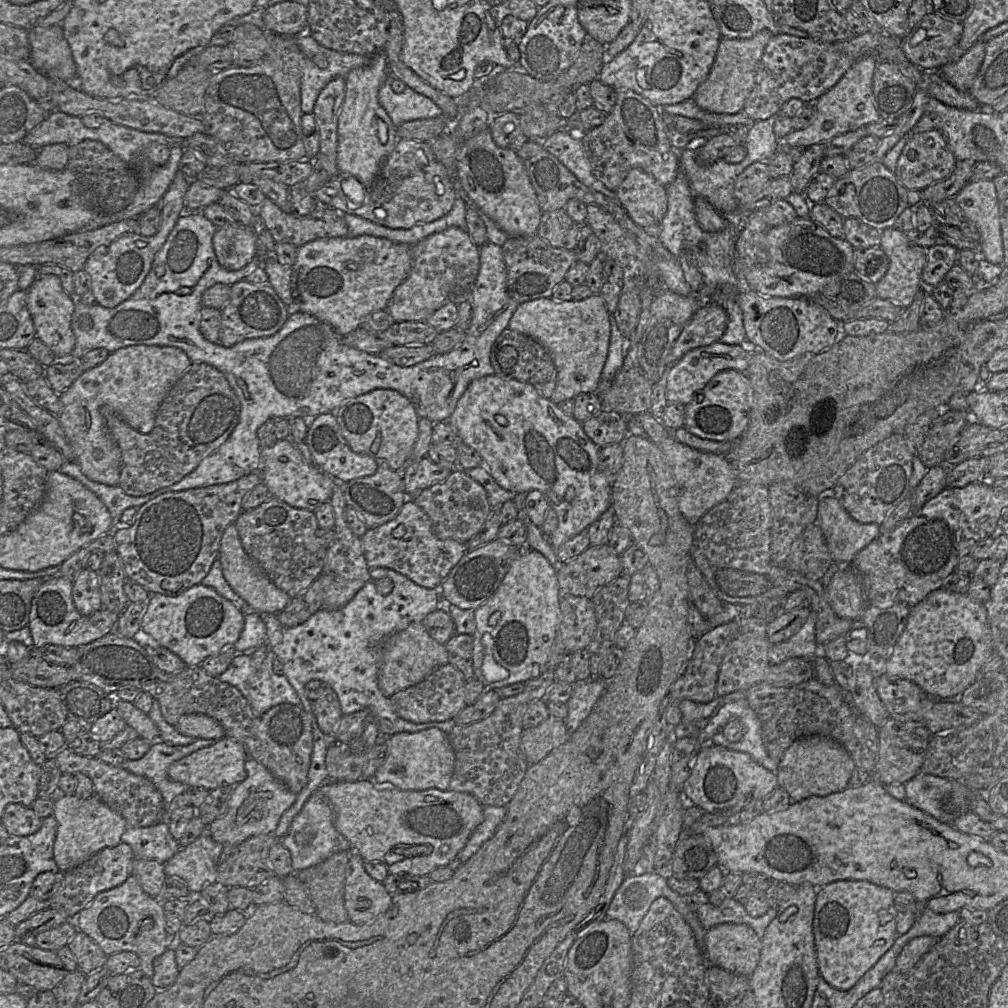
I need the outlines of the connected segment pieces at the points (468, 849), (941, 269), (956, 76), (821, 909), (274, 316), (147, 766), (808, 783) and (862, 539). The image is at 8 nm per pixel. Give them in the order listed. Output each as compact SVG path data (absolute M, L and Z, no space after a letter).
M483 806L483 821L448 866L455 871L468 861L494 835L505 816L506 806Z
M948 243L936 244L927 249L927 262L922 272L922 282L926 290L944 281L947 272L958 263L958 252L956 247Z
M976 41L958 61L942 66L941 76L958 90L968 92L983 63L985 43Z
M838 880L818 888L813 918L819 974L833 988L849 990L892 947L897 933L895 892L863 880Z
M246 280L231 285L230 298L221 309L220 342L232 347L246 339L268 337L276 334L289 317L289 308L269 284L255 284Z
M196 739L191 744L179 746L156 741L152 743L149 751L142 758L126 760L120 767L149 779L160 791L166 805L166 812L170 813L174 798L192 788L169 778L168 769L170 765L214 743L216 743L214 739Z
M809 735L795 740L778 763L778 786L798 802L810 796L825 796L848 787L855 763L842 744L827 736Z
M831 493L819 497L816 523L837 564L850 565L856 554L881 533L878 524L854 520Z

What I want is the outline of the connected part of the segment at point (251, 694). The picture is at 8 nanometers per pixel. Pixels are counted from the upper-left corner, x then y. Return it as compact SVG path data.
M270 649L259 670L251 665L251 656L238 654L229 667L218 677L222 682L226 682L238 688L243 696L248 700L252 710L256 715L261 715L273 706L289 703L302 706L301 699L290 684L285 675L278 675L273 671L273 662L277 656Z

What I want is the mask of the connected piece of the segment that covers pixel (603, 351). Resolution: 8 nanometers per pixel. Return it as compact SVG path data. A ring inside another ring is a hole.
M593 294L581 301L555 300L550 297L524 302L518 305L508 328L537 340L549 352L557 371L556 387L550 398L554 403L573 399L581 393L596 393L607 359L611 335L609 312L600 294Z

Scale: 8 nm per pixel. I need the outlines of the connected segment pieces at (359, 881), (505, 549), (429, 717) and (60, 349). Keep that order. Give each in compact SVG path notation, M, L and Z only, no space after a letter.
M352 852L347 864L344 906L349 921L368 923L383 914L392 902L392 895L382 882L373 879L364 868L363 858Z
M495 539L481 547L468 550L440 585L440 594L444 604L456 605L461 609L478 608L496 591L510 564L522 553L523 549L529 548L516 547Z
M452 664L436 668L420 683L392 695L391 705L395 713L404 720L419 724L443 722L455 718L466 706L463 674Z
M47 274L39 276L27 292L27 309L32 317L36 337L54 354L57 360L70 359L75 346L75 335L71 322L75 301L81 296L68 295L58 276Z

